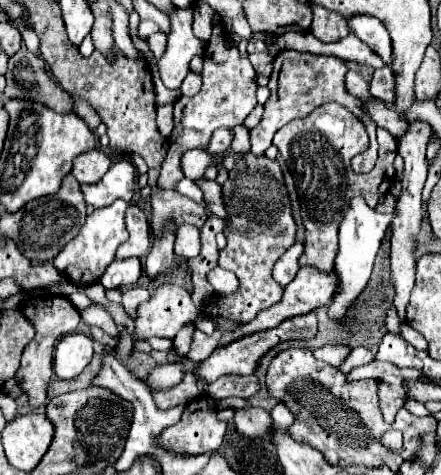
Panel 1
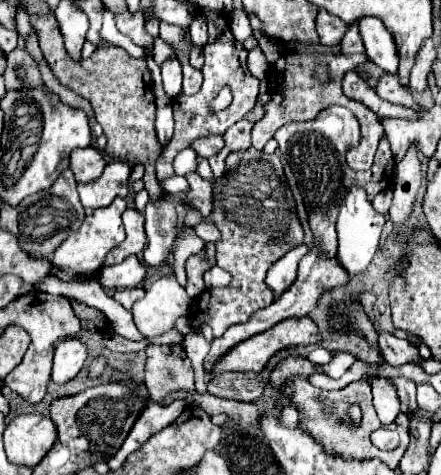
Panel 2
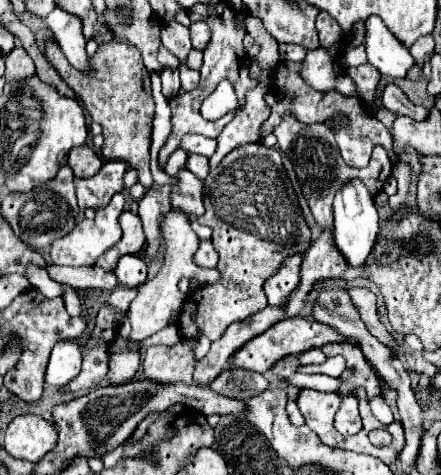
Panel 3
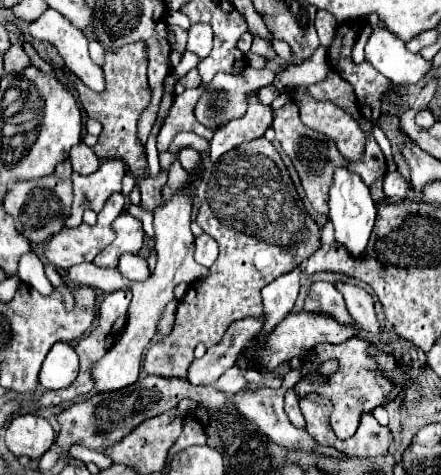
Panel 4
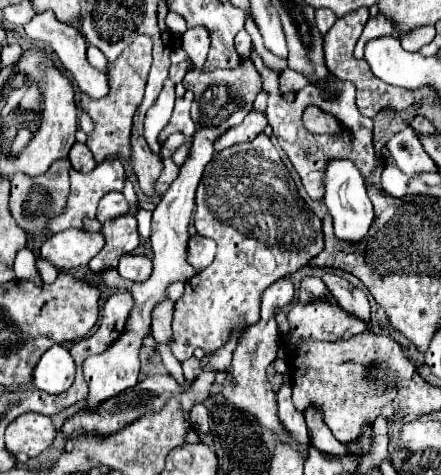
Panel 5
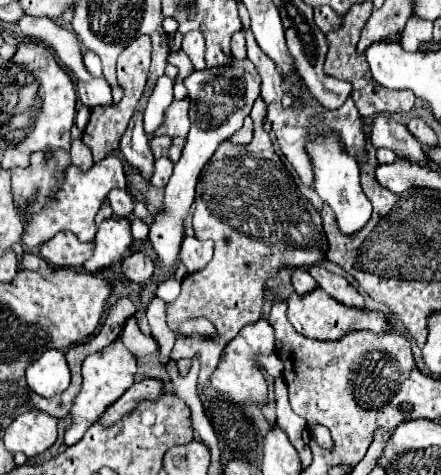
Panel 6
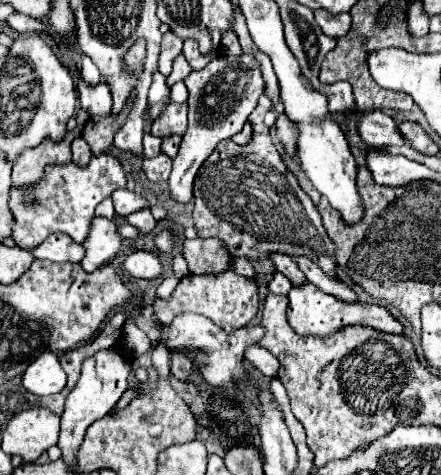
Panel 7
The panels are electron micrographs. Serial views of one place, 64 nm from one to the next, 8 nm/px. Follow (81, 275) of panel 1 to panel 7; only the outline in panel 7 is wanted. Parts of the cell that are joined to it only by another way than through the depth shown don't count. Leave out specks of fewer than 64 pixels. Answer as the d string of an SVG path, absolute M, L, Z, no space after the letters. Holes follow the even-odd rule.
M126 188L112 192L112 200L114 200L114 208L120 216L126 216L130 212L136 212L136 210L142 210L148 206L148 202L144 198L140 198L138 194L134 194ZM52 234L38 248L32 250L38 260L50 262L80 262L84 258L84 246L76 244L70 236Z

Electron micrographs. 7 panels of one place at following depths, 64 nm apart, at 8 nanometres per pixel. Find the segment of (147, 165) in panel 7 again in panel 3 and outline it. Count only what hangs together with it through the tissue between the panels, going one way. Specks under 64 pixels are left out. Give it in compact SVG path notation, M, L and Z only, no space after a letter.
M180 170L178 176L180 184L172 188L172 206L184 210L186 214L202 216L204 208L204 182L192 176L188 170Z

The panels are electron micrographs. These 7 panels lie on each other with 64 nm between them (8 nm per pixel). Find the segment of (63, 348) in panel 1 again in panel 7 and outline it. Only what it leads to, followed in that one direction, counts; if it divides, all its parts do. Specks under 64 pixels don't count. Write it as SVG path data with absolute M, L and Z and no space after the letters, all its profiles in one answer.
M42 352L24 372L22 384L36 396L50 396L64 390L66 372L60 368L56 352Z

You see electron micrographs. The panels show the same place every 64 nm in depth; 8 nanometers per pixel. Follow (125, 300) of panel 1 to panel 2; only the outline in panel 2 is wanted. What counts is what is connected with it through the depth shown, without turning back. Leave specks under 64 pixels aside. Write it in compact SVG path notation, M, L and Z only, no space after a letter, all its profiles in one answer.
M126 288L126 290L116 290L114 300L118 300L126 310L132 310L132 304L144 296L144 288Z

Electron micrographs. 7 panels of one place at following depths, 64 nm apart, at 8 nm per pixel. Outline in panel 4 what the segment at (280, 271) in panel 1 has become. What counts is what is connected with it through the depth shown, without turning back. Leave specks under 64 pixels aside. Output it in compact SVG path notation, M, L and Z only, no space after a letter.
M296 266L292 272L286 272L284 276L278 276L276 280L272 280L272 284L262 288L266 324L258 336L268 334L280 320L284 320L284 316L290 314L298 290L300 290L300 266Z

